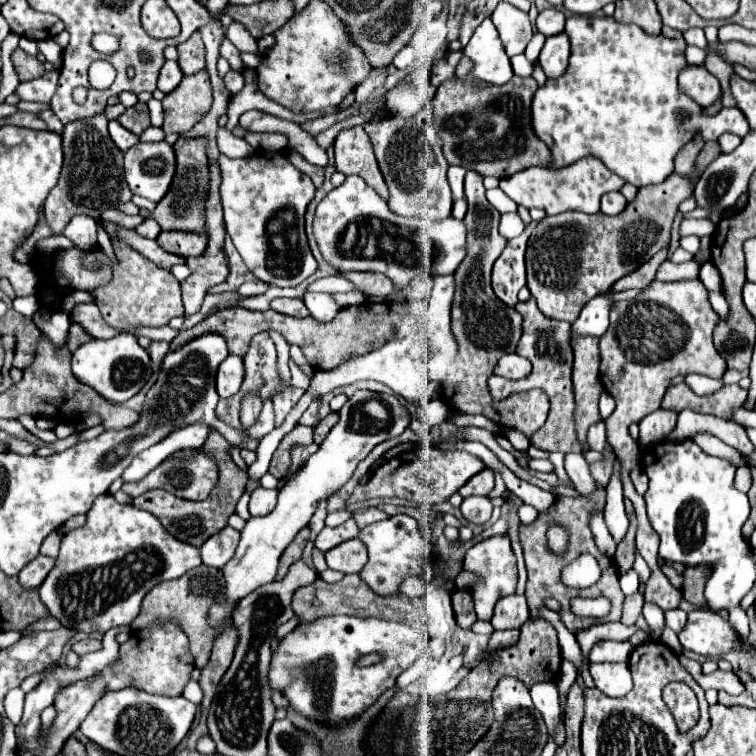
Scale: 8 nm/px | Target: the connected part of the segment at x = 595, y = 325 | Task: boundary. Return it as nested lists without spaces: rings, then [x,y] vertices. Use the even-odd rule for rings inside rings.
[[[601,293],[593,297],[581,311],[579,319],[573,323],[573,337],[579,335],[595,335],[601,337],[609,327],[609,311],[613,307],[613,299],[609,293]]]

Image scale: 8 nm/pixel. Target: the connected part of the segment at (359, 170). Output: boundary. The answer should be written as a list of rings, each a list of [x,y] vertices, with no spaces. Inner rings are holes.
[[[349,127],[339,131],[335,139],[335,169],[345,175],[359,175],[383,197],[383,201],[389,199],[387,185],[371,149],[371,139],[367,133],[363,133],[363,127]]]

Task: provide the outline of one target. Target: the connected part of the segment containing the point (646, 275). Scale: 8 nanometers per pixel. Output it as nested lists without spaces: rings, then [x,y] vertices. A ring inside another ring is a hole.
[[[663,249],[661,253],[657,253],[655,257],[651,257],[651,261],[647,261],[645,265],[641,265],[637,271],[625,275],[623,279],[619,279],[611,291],[619,293],[619,291],[627,291],[627,289],[635,289],[635,287],[647,287],[653,279],[655,279],[655,273],[659,269],[659,265],[667,259],[667,249]]]

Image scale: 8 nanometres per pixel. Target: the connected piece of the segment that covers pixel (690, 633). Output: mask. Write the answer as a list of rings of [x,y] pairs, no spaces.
[[[711,609],[691,611],[687,625],[677,633],[677,637],[683,649],[701,653],[705,657],[715,657],[741,645],[741,641],[735,639],[735,631],[731,629],[729,621]]]

